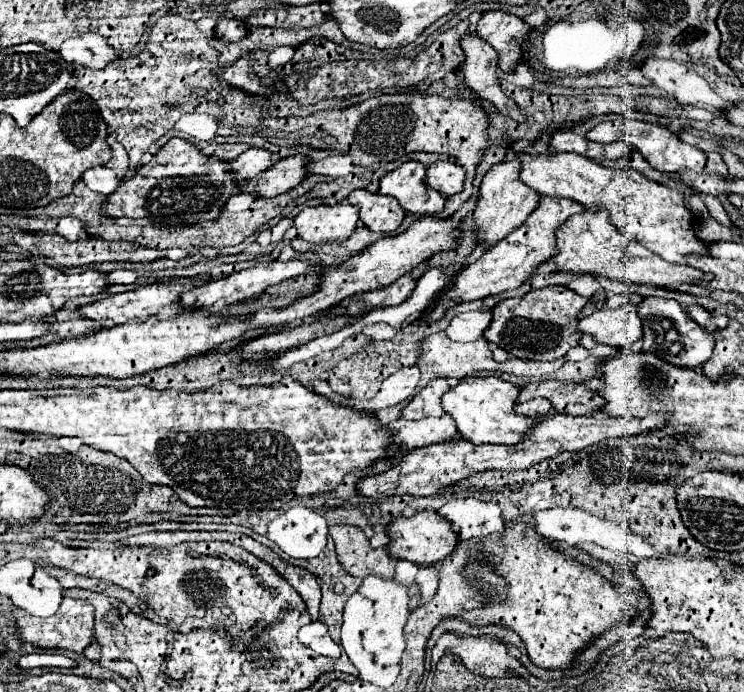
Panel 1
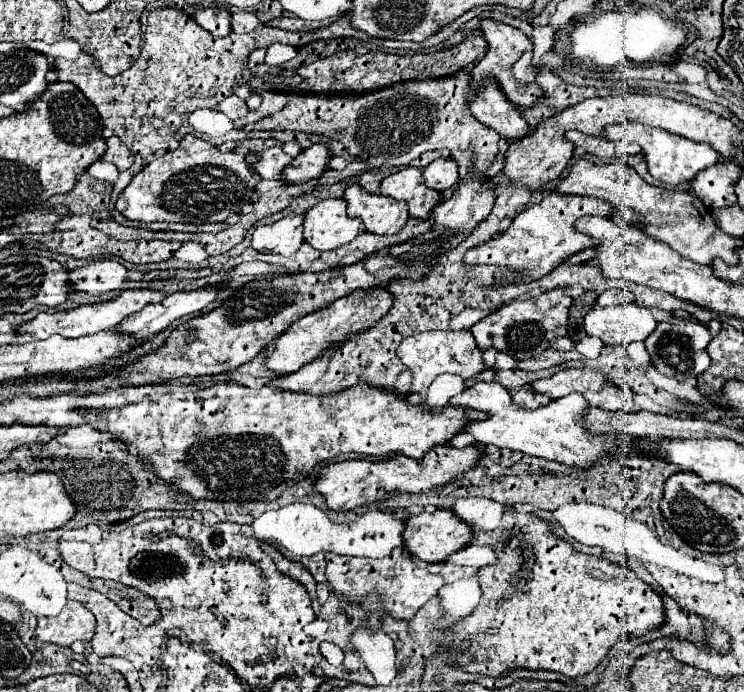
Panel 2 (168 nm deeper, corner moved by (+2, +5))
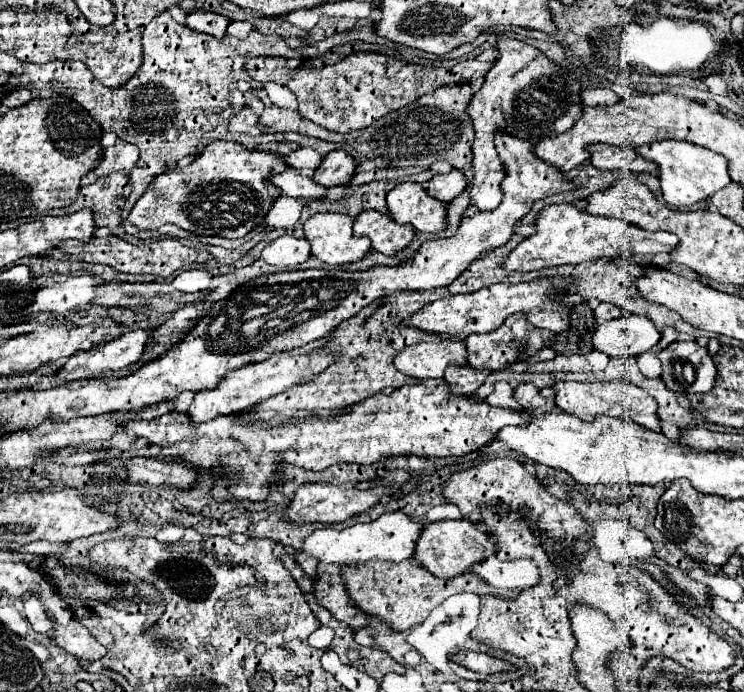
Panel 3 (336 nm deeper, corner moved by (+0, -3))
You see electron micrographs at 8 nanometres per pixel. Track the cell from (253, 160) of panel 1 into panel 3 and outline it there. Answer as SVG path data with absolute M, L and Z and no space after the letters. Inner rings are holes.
M289 168L283 174L277 174L271 178L271 182L275 186L281 188L281 192L285 196L295 196L295 198L325 198L327 196L327 188L319 186L313 182L313 170L297 170L297 168Z

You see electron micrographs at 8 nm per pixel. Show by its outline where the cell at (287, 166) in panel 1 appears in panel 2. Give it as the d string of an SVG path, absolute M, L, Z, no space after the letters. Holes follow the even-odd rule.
M313 144L311 148L303 150L293 162L285 168L283 182L287 184L301 184L311 178L319 178L321 172L327 168L329 162L329 150L325 144Z

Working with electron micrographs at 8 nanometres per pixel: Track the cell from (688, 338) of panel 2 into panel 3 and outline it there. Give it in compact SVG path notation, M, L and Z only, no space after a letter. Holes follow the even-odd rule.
M673 342L659 352L663 382L675 394L705 394L715 386L715 364L707 348L693 342Z

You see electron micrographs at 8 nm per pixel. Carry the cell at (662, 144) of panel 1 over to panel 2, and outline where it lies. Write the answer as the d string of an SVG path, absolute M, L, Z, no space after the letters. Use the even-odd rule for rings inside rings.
M623 122L623 124L605 126L601 136L609 138L609 140L625 138L627 142L637 142L641 146L641 150L643 150L643 156L647 160L651 176L655 180L661 180L661 182L667 182L667 184L673 184L673 186L679 184L679 182L695 178L697 172L713 166L721 158L709 144L695 144L689 138L683 138L683 136L677 136L677 134L669 134L665 130L651 128L651 126L645 126L645 124L639 124L639 122Z

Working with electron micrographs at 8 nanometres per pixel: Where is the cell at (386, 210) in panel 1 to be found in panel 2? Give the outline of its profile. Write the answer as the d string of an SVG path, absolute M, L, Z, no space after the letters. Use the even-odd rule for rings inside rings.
M357 184L347 186L343 198L347 202L347 214L361 218L365 230L375 234L397 234L409 218L405 202L381 194L369 194Z

